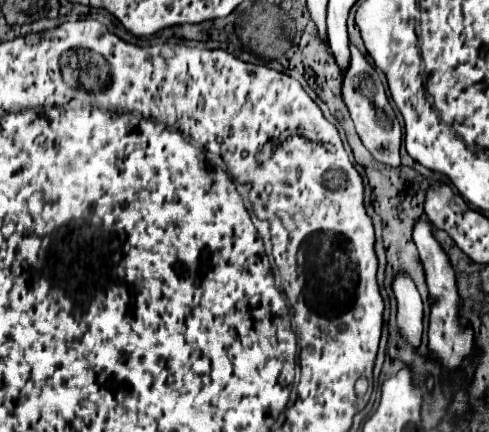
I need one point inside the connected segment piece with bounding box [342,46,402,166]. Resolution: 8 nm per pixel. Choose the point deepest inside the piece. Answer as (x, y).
(375, 121)

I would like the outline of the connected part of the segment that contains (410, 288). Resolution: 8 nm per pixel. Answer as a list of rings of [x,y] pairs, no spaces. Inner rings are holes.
[[[396,272],[392,280],[396,298],[396,332],[412,348],[420,346],[422,338],[422,298],[406,272]]]

